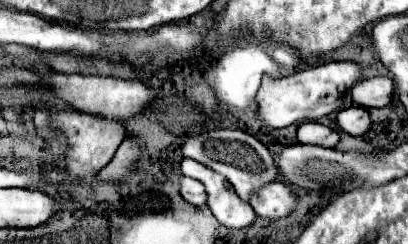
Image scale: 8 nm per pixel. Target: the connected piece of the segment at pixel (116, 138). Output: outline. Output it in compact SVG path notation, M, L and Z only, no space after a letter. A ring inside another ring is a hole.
M60 112L54 116L54 124L68 138L66 164L68 164L70 176L74 176L74 178L82 178L86 174L92 174L92 172L98 172L100 168L104 168L112 160L112 156L118 150L118 146L122 144L122 140L126 138L124 126L120 122L104 120L98 116L88 116L84 112Z

